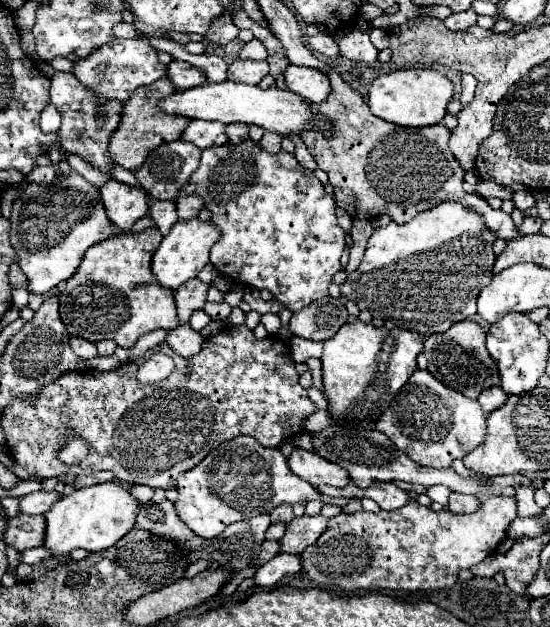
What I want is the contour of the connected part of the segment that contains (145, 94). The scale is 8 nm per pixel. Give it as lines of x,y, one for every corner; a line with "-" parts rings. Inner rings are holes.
161,78
159,82
153,82
151,86
139,86
139,90
135,90
135,94
123,104
119,126
117,126
117,130
109,138
109,154
111,154
111,160
115,164
125,166
127,170
135,170
135,168
139,168
143,164
143,160
147,158
147,154
155,146
179,140
179,136
185,130
189,118
163,114
155,106
161,98
165,98
165,96
169,96
173,92
175,92
173,84
169,80
165,80
165,78

